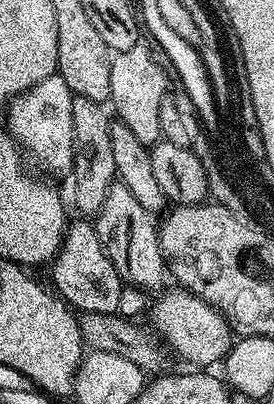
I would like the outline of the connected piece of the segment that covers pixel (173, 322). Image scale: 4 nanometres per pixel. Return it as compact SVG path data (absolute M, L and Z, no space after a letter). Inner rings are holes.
M173 288L174 290L161 293L155 306L150 310L153 327L163 340L163 343L171 350L171 348L186 361L196 364L198 368L208 368L210 364L218 363L229 353L232 345L232 328L230 324L223 317L221 311L212 308L203 298L195 296L189 290L181 288Z

